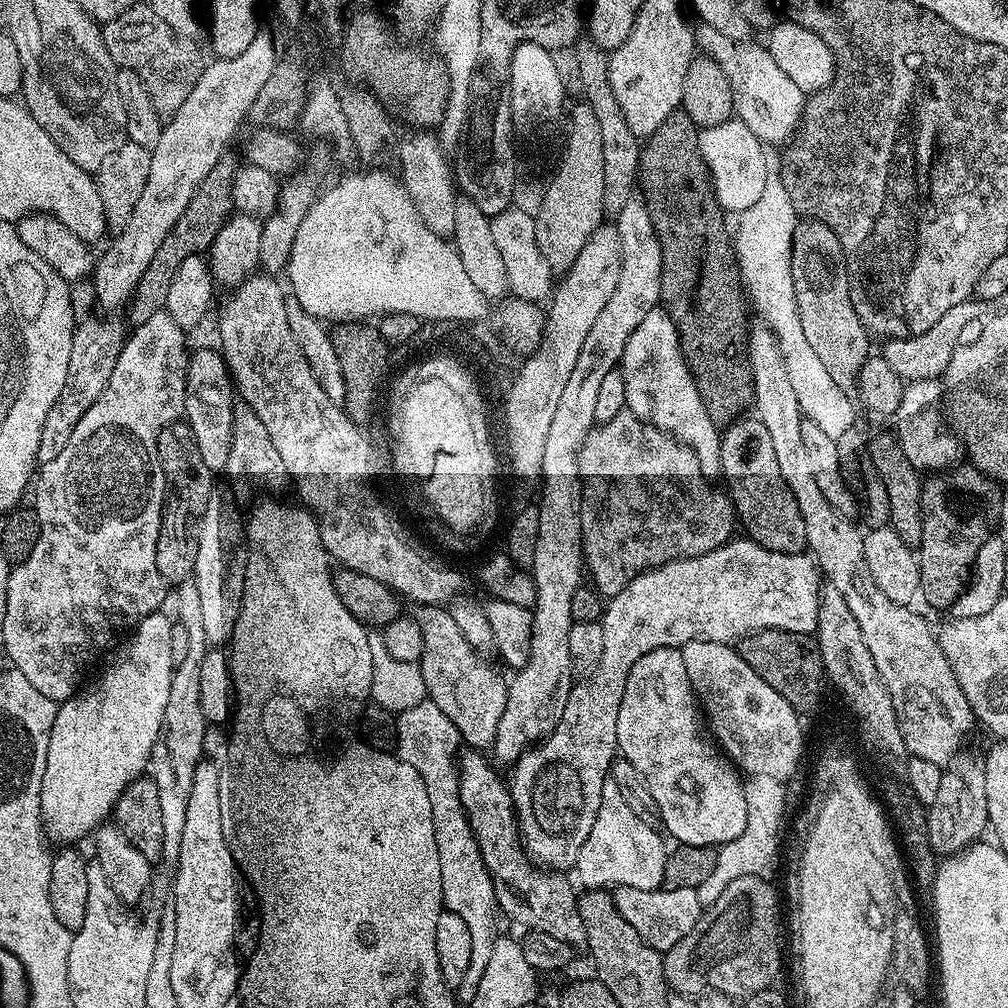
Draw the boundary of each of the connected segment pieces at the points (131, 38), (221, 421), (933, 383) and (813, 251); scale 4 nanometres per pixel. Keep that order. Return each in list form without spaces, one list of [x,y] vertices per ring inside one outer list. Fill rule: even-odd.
[[[138,2],[126,14],[118,14],[110,23],[103,25],[104,41],[110,58],[121,68],[136,71],[149,92],[154,110],[161,118],[171,118],[190,98],[190,90],[204,71],[205,61],[200,61],[197,41],[170,30],[147,3]]]
[[[215,347],[212,348],[200,348],[197,352],[195,349],[188,357],[184,416],[190,430],[194,430],[194,442],[198,442],[202,462],[206,462],[213,474],[220,474],[224,472],[226,458],[230,454],[234,392],[233,382],[228,374],[228,363]]]
[[[939,379],[907,381],[894,423],[895,438],[919,473],[931,474],[961,463],[962,445],[948,422],[944,386]]]
[[[811,218],[801,219],[797,223],[792,239],[792,273],[806,339],[818,353],[822,366],[830,370],[830,378],[834,378],[842,389],[855,389],[862,366],[870,355],[870,335],[854,310],[846,258],[838,235],[830,230],[830,226]]]

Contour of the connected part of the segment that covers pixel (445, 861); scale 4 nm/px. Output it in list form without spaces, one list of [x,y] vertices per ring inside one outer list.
[[[426,698],[418,702],[418,706],[410,706],[410,710],[396,716],[395,755],[422,774],[422,782],[426,782],[426,794],[430,794],[430,810],[434,814],[434,842],[438,842],[438,862],[442,866],[444,907],[458,914],[458,918],[462,918],[470,930],[470,966],[462,982],[454,988],[457,1005],[467,1006],[474,1002],[478,982],[482,982],[482,974],[490,963],[490,953],[494,951],[498,935],[498,909],[496,887],[486,870],[486,862],[482,862],[476,835],[460,801],[458,749],[461,744],[454,722],[450,722],[450,718],[446,718],[446,714],[442,714],[442,710],[438,710],[432,700]]]

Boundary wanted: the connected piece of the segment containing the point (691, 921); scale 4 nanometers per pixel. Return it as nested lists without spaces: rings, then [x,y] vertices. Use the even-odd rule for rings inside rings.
[[[616,888],[611,897],[618,914],[622,914],[622,918],[626,918],[626,922],[630,922],[634,930],[638,930],[640,937],[661,954],[673,948],[683,936],[690,934],[690,930],[699,922],[702,911],[695,888]]]

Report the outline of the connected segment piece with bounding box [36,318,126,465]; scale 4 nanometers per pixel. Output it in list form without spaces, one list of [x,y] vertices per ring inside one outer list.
[[[116,318],[104,319],[108,320],[81,319],[76,325],[74,342],[70,346],[70,366],[66,369],[66,386],[62,386],[62,394],[58,398],[58,402],[54,402],[54,406],[50,408],[50,414],[46,414],[46,426],[42,426],[42,438],[38,441],[36,458],[41,465],[58,458],[58,454],[64,449],[66,442],[70,442],[70,434],[74,434],[74,426],[78,426],[78,422],[82,422],[82,414],[86,414],[86,410],[90,410],[90,406],[94,406],[94,402],[98,402],[102,390],[106,390],[106,382],[110,382],[110,374],[114,374],[114,362],[118,362],[118,354],[124,345],[126,328],[123,323],[120,325],[118,321],[112,320]]]

